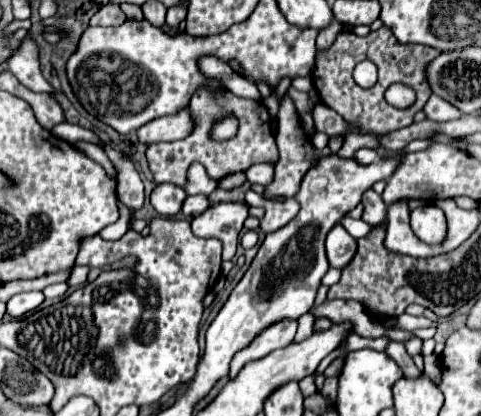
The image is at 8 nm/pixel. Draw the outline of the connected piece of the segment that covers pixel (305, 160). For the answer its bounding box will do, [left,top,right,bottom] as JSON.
[263,95,319,199]

